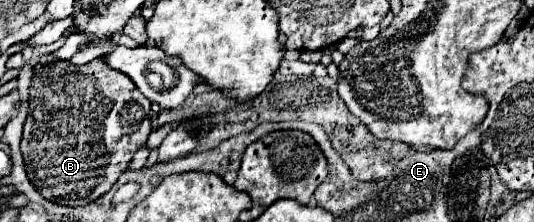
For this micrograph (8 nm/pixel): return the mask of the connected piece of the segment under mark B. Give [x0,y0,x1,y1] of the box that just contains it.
[21,58,151,206]

